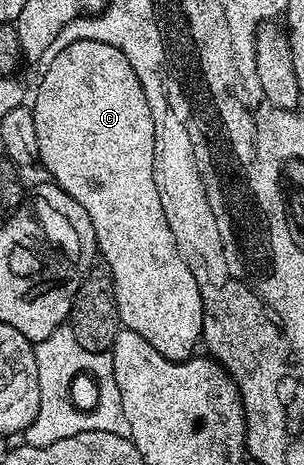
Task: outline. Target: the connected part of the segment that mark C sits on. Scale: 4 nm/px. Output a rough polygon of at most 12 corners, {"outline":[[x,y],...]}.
{"outline":[[132,64],[41,71],[38,162],[88,212],[118,321],[195,357],[202,297],[154,179]]}

